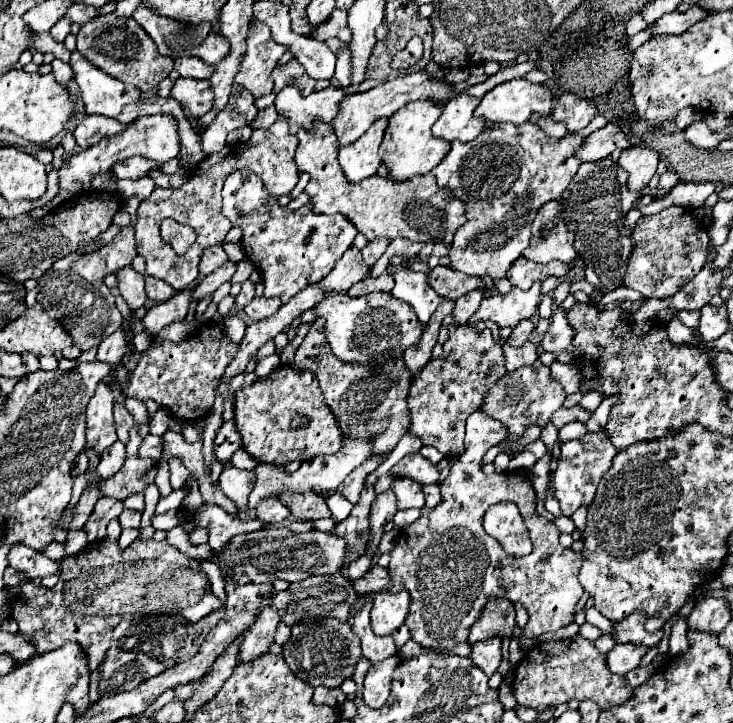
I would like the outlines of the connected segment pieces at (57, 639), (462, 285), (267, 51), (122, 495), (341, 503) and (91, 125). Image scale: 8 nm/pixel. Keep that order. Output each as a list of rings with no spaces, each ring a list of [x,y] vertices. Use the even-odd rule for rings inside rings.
[[[134,539],[126,549],[120,549],[118,547],[118,543],[110,543],[110,541],[94,541],[94,543],[90,543],[80,555],[72,555],[72,557],[64,557],[62,561],[60,561],[60,565],[62,565],[62,569],[60,569],[60,579],[58,579],[58,583],[52,587],[52,589],[46,589],[46,587],[36,587],[30,579],[24,579],[18,587],[20,587],[20,595],[12,601],[12,609],[10,609],[10,619],[14,619],[16,623],[18,623],[18,627],[20,627],[20,633],[24,635],[24,637],[28,637],[28,641],[36,647],[36,651],[38,651],[38,655],[44,655],[44,653],[48,653],[48,651],[54,651],[54,649],[58,649],[58,647],[62,647],[62,645],[66,645],[68,641],[76,641],[82,649],[84,649],[84,655],[88,657],[88,667],[90,667],[90,671],[96,671],[96,667],[100,665],[100,661],[106,657],[106,649],[108,649],[108,645],[110,645],[110,639],[112,639],[112,629],[126,617],[126,613],[136,613],[136,617],[140,619],[140,617],[144,617],[144,615],[162,615],[162,613],[172,613],[172,615],[182,615],[182,617],[186,617],[190,623],[196,623],[198,619],[202,619],[202,617],[206,617],[208,613],[212,613],[212,611],[216,611],[218,607],[222,607],[222,601],[218,599],[218,597],[214,597],[212,595],[212,589],[210,589],[210,581],[208,581],[208,577],[206,577],[206,573],[202,573],[200,571],[200,567],[198,567],[198,563],[194,561],[194,559],[190,559],[188,555],[182,555],[176,547],[172,547],[172,545],[168,545],[168,541],[160,541],[160,543],[156,543],[154,539]]]
[[[444,265],[430,269],[426,275],[428,275],[428,285],[432,285],[432,289],[446,299],[458,299],[468,291],[474,291],[474,289],[482,291],[484,287],[484,281],[480,277],[468,277]]]
[[[260,23],[250,27],[246,37],[246,53],[240,61],[240,70],[234,82],[249,89],[256,99],[268,95],[274,87],[270,73],[284,51],[284,45],[274,43],[268,25]]]
[[[150,420],[144,423],[135,422],[130,429],[130,440],[126,445],[124,467],[114,477],[98,483],[102,497],[116,497],[116,499],[124,501],[130,495],[144,493],[144,489],[150,483],[154,483],[154,477],[156,477],[156,471],[158,471],[156,461],[138,457],[138,438],[141,438],[141,433],[136,433],[136,430],[149,430],[149,423]]]
[[[332,493],[330,497],[326,497],[326,505],[332,511],[332,517],[336,521],[346,519],[350,515],[350,511],[352,511],[352,503],[346,497],[342,497],[340,493]]]
[[[84,115],[80,125],[76,127],[76,143],[82,149],[88,149],[102,141],[104,137],[114,137],[118,133],[124,133],[128,129],[128,123],[118,123],[116,119],[98,117],[98,115]]]

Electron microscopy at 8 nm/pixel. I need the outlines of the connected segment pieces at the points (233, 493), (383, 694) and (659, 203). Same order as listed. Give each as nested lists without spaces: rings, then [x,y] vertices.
[[[232,463],[222,465],[220,471],[220,489],[224,495],[236,503],[236,507],[244,509],[248,503],[248,493],[252,491],[252,485],[256,481],[254,471],[244,471],[236,469]]]
[[[392,655],[378,665],[372,665],[364,679],[364,703],[366,705],[384,705],[392,689],[392,673],[402,659]]]
[[[678,183],[664,199],[654,199],[650,205],[638,205],[638,209],[642,211],[642,215],[658,213],[670,205],[694,209],[704,205],[704,199],[710,193],[714,193],[714,183]]]

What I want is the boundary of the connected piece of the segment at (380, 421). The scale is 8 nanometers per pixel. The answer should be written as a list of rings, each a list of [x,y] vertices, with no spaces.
[[[318,319],[310,325],[308,335],[296,349],[292,365],[300,371],[316,373],[326,405],[336,415],[346,439],[372,437],[374,453],[390,453],[398,439],[406,435],[410,424],[406,395],[412,383],[412,375],[406,371],[402,359],[376,367],[342,363],[338,357],[330,353],[330,347],[324,339],[324,321]]]

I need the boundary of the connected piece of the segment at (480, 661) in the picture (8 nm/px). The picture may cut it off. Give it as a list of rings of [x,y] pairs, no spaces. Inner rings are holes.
[[[490,637],[488,641],[478,641],[472,645],[472,663],[480,667],[488,677],[498,669],[502,661],[500,637]]]

